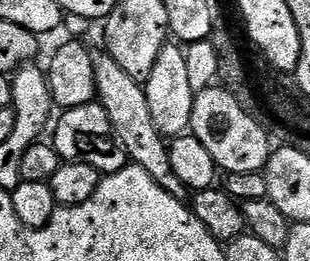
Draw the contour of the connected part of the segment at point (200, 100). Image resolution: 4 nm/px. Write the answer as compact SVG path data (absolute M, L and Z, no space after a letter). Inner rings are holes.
M208 87L195 95L189 131L204 142L208 154L212 154L223 173L262 172L270 161L272 143L261 128L262 124L244 114L242 101L233 91L226 89L225 92L218 87Z

